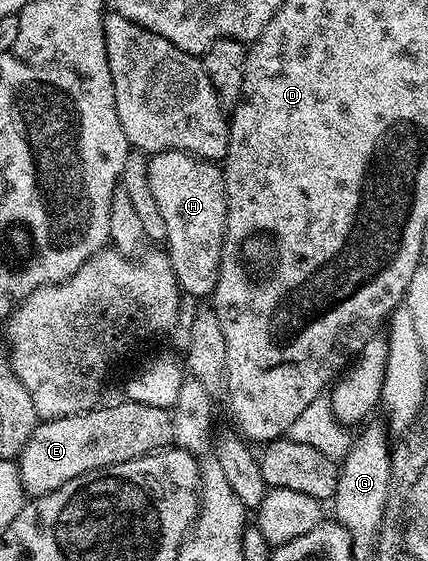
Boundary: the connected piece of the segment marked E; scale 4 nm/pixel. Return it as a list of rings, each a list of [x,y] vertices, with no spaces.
[[[122,402],[112,407],[96,405],[90,411],[69,417],[40,421],[29,441],[25,441],[25,449],[17,460],[20,481],[26,494],[31,497],[48,495],[53,489],[65,485],[65,481],[73,481],[73,477],[136,459],[139,455],[162,451],[174,444],[173,417],[168,408]]]

